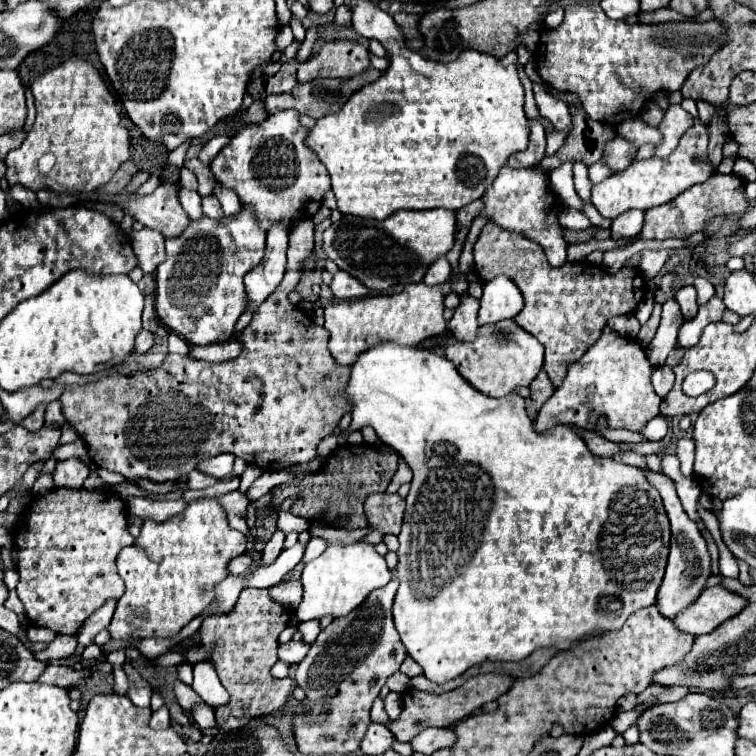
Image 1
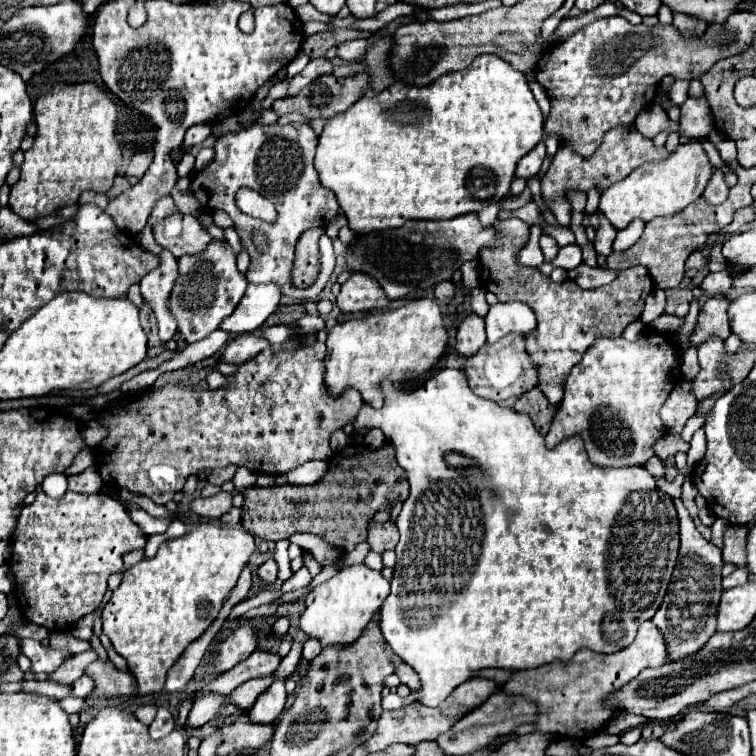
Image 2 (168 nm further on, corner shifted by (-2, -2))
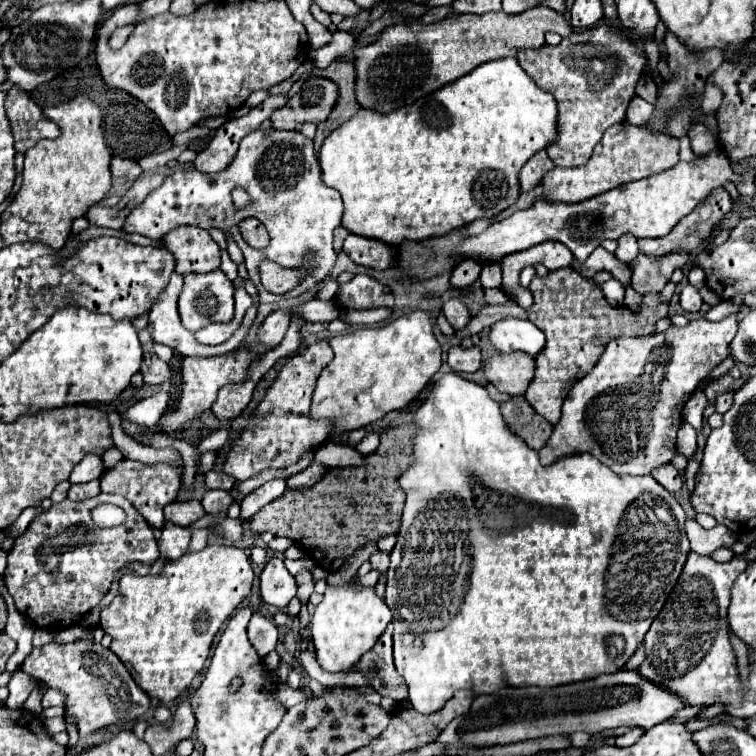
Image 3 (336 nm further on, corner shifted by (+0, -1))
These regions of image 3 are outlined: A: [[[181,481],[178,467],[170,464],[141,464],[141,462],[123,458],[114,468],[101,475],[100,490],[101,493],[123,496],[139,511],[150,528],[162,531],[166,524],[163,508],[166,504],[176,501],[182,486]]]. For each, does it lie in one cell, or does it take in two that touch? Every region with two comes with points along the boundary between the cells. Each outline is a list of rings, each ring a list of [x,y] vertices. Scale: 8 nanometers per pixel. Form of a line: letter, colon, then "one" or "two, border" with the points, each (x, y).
A: one

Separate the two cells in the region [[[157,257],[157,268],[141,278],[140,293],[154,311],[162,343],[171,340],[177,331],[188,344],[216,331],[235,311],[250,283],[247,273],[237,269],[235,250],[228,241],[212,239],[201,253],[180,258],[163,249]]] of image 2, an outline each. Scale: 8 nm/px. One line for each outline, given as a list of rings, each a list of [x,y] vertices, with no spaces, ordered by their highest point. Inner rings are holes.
[[[212,239],[204,251],[199,254],[181,256],[177,258],[177,263],[178,276],[173,285],[172,293],[168,297],[168,309],[177,322],[179,333],[183,335],[188,344],[192,344],[220,328],[221,322],[229,317],[229,314],[233,313],[241,302],[250,282],[247,273],[237,269],[235,250],[231,248],[228,241]]]
[[[165,249],[157,257],[157,268],[141,278],[140,293],[154,311],[162,343],[167,343],[178,331],[177,322],[168,309],[168,297],[178,276],[178,263],[173,253]]]

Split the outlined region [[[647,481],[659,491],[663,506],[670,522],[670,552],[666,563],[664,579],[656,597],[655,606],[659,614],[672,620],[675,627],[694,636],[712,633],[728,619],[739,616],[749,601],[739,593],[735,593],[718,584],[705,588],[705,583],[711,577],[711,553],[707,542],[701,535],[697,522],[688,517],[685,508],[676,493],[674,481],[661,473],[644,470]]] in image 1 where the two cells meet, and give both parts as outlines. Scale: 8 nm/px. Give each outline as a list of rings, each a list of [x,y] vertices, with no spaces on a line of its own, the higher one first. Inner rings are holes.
[[[644,470],[644,472],[649,484],[655,487],[662,497],[671,532],[670,552],[655,606],[658,607],[660,615],[664,615],[666,619],[675,620],[675,616],[679,616],[683,609],[693,605],[705,589],[705,583],[711,577],[711,553],[709,553],[707,542],[697,528],[697,522],[688,517],[688,513],[681,504],[674,481],[667,475],[655,473],[655,471]]]
[[[718,584],[705,588],[697,601],[675,616],[672,623],[691,635],[706,635],[728,619],[739,616],[749,605],[743,595]]]

